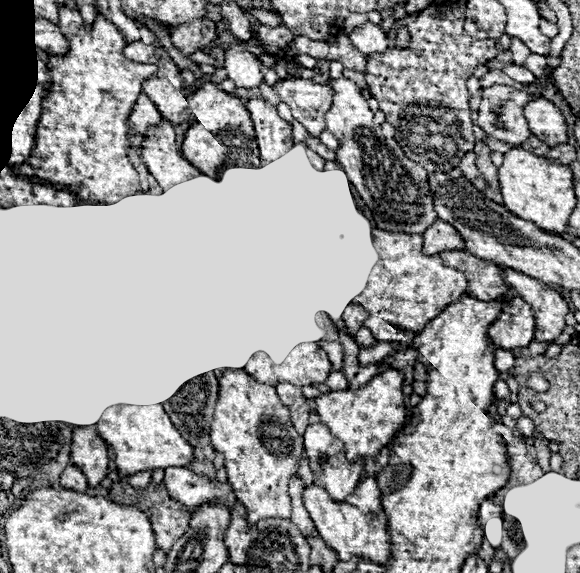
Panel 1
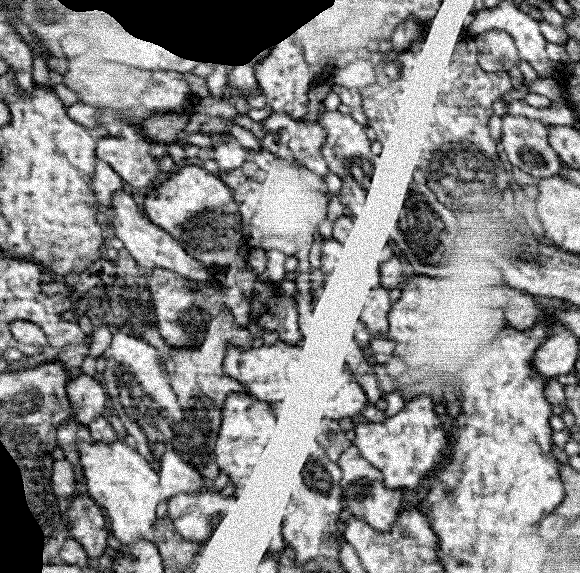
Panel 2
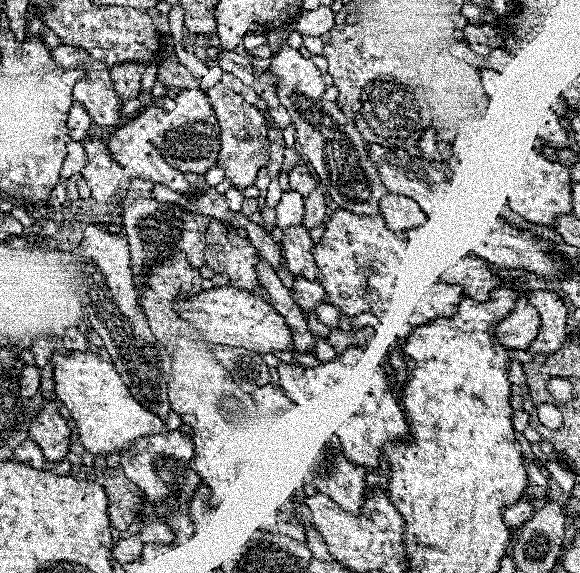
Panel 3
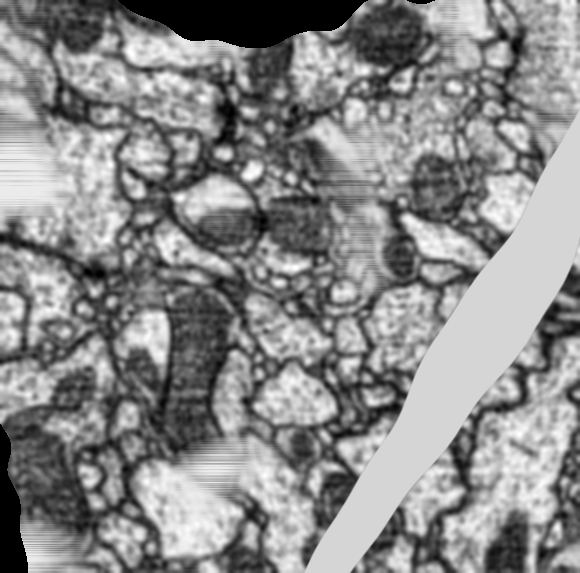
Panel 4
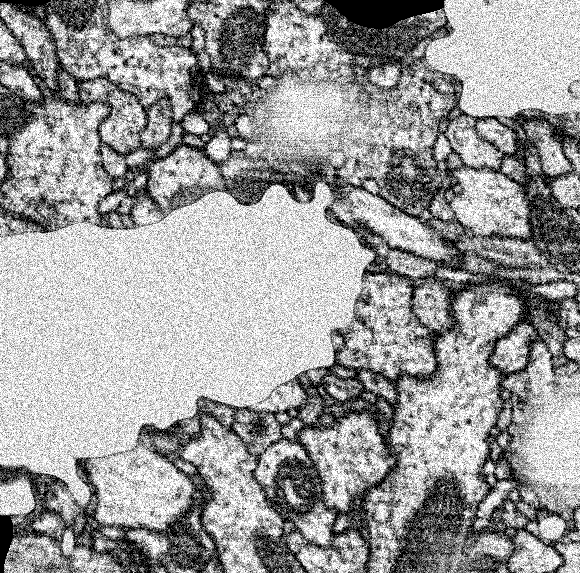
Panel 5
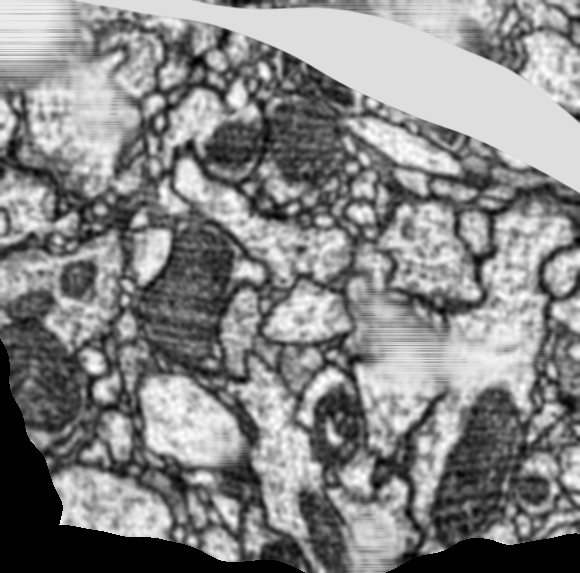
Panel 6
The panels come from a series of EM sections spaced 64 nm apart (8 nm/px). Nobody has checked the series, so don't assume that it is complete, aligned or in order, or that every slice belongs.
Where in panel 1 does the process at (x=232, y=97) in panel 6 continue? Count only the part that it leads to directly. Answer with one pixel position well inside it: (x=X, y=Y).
(x=243, y=68)

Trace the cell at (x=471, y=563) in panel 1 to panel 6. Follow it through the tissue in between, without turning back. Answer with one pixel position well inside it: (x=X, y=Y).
(x=503, y=535)

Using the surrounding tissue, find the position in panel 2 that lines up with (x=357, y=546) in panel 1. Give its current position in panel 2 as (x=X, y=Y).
(x=403, y=572)

